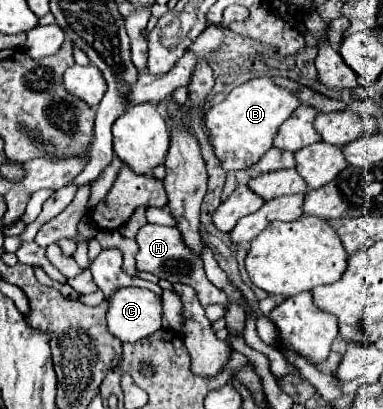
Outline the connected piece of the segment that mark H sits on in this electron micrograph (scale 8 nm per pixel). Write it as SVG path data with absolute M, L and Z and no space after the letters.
M146 224L138 230L136 234L136 242L138 242L138 254L136 254L136 270L140 272L150 272L154 276L158 276L160 280L168 280L172 284L182 282L188 284L196 290L198 300L202 306L210 306L210 304L220 304L220 306L228 306L230 300L228 296L216 288L204 274L204 264L202 260L192 254L186 244L182 242L182 236L178 232L178 228L168 228L168 226L158 226L158 224Z

